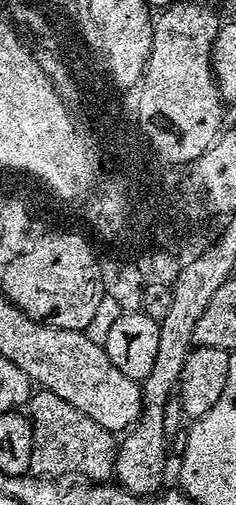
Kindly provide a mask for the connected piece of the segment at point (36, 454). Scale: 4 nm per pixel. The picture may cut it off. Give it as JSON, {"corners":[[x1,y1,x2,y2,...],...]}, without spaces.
{"corners":[[43,390,31,393,31,399,26,404,26,415,31,420,33,430,31,463,33,469,41,468,41,470,36,470,52,478,61,478,60,476,66,475,67,472,81,472,84,475,81,477,92,482,108,482,113,479,118,440,113,433,98,426,98,422,94,422,94,418,90,418,86,414,82,414,82,410,70,406,70,402,66,402,66,398,58,398,58,394]]}

